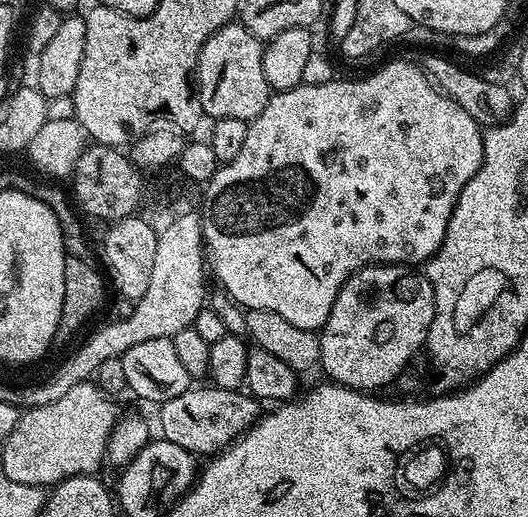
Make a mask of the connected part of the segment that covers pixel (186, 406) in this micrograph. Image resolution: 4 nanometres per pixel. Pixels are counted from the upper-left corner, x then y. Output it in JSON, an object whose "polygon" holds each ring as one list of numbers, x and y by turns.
{"polygon":[[213,384,202,385,206,386,199,390,191,388,173,400,161,403,157,407,158,426,165,441,180,444,180,448,195,456,213,456,226,449,234,439,241,438,247,428,259,421,260,402,246,392,222,390]]}

